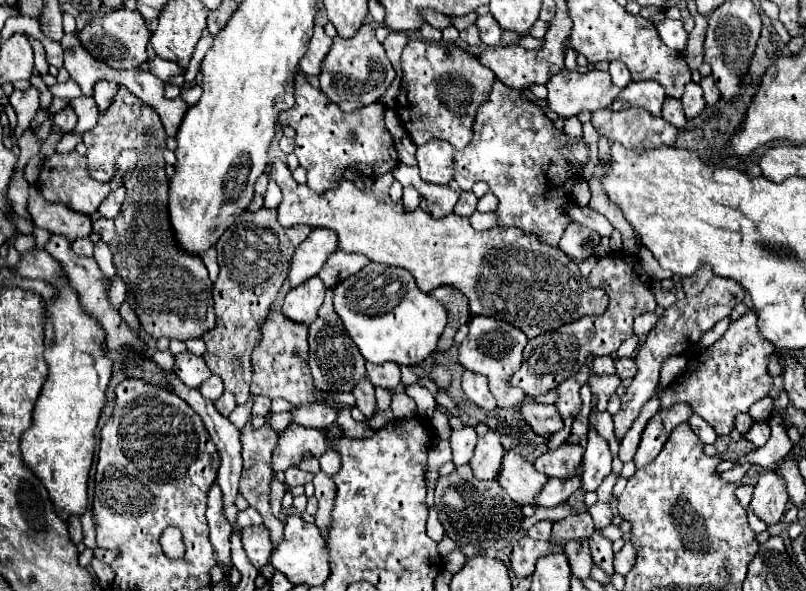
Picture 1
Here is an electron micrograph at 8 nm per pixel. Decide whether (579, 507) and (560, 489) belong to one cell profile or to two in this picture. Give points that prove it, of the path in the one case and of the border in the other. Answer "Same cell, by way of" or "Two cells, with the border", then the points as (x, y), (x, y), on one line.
Two cells, with the border (564, 503), (565, 501), (569, 500), (569, 497), (581, 485)

